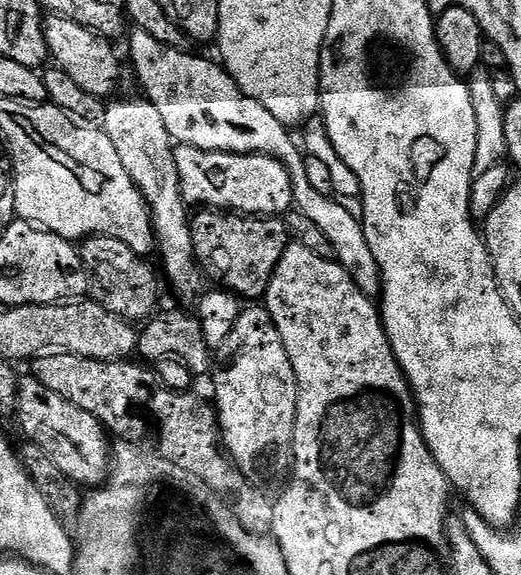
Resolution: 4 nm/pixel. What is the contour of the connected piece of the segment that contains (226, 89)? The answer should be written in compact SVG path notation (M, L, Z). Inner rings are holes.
M135 31L132 34L131 65L135 68L136 75L139 76L140 87L147 92L144 93L146 100L151 101L153 107L157 107L157 112L161 115L161 120L165 123L172 142L218 153L263 153L267 157L276 157L291 176L291 186L295 196L294 208L301 215L305 215L305 219L310 219L312 223L317 223L317 227L321 227L321 232L325 234L325 239L329 239L335 252L334 260L343 265L345 271L349 271L351 279L357 283L359 290L367 297L378 298L383 288L383 274L379 272L377 259L373 259L373 251L369 251L369 243L363 234L360 218L356 214L354 217L345 206L338 205L338 203L343 203L336 200L334 196L314 190L304 150L297 144L296 138L295 141L291 138L292 130L282 125L277 119L273 119L273 115L269 115L265 107L261 107L259 103L246 97L222 64L214 60L213 62L206 61L203 57L194 57L191 51L162 45L157 43L157 39L144 33Z

